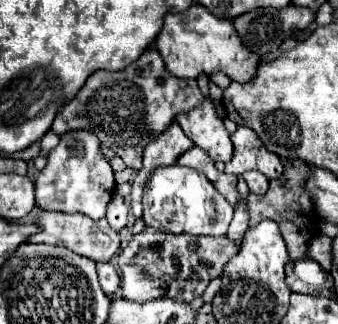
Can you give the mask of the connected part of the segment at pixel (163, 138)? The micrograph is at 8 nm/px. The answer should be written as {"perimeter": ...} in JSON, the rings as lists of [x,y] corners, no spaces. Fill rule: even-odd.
{"perimeter":[[[176,121],[164,133],[160,133],[152,143],[146,145],[142,169],[136,173],[136,177],[132,181],[132,195],[130,195],[130,199],[132,199],[130,209],[136,219],[142,217],[142,189],[144,189],[144,183],[148,181],[148,177],[152,175],[152,171],[156,171],[158,167],[174,165],[176,159],[190,147],[194,147],[194,143],[184,135],[184,131],[180,129],[180,125]]]}

